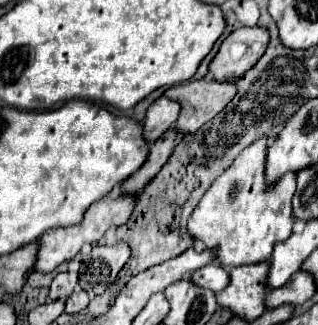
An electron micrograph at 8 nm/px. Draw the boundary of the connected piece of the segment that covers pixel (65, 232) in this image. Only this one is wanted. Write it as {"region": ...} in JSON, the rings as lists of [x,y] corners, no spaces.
{"region":[[[120,195],[120,197],[104,197],[96,203],[92,203],[88,207],[88,211],[84,213],[84,219],[78,223],[78,225],[70,225],[70,227],[60,227],[56,231],[48,231],[40,237],[38,241],[38,253],[36,253],[36,263],[34,263],[34,271],[38,273],[50,273],[54,271],[60,263],[72,259],[84,243],[98,243],[104,233],[108,231],[110,225],[124,225],[128,221],[128,215],[132,213],[132,207],[134,207],[134,197],[126,197],[126,195]]]}

